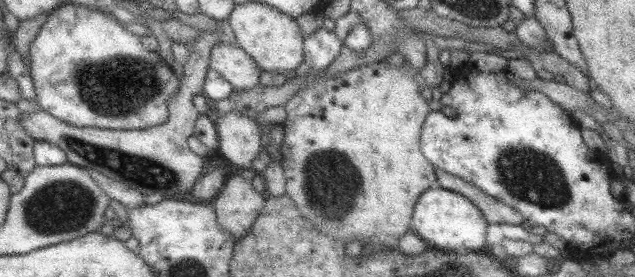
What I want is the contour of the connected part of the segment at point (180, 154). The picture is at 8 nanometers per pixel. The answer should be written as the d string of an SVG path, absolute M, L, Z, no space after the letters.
M220 22L214 31L201 31L201 34L194 40L194 43L192 43L193 51L188 53L187 60L184 65L182 65L183 77L178 81L179 90L177 90L175 96L166 99L168 119L163 124L156 125L153 128L132 130L75 127L74 125L69 125L52 117L45 111L39 110L29 114L22 113L19 119L21 127L23 127L23 130L31 139L47 141L53 145L59 146L65 152L67 162L73 165L81 168L95 168L95 170L99 170L100 173L103 173L103 175L109 177L109 179L120 182L130 189L143 193L143 195L157 191L160 192L165 199L184 199L188 196L193 185L203 176L203 169L205 169L205 163L207 161L206 157L201 157L193 153L193 151L187 147L187 137L193 134L194 125L197 123L197 119L200 116L197 109L192 105L191 97L195 97L195 95L199 95L201 91L203 91L205 75L209 68L210 50L213 48L213 45L219 44L220 42Z

